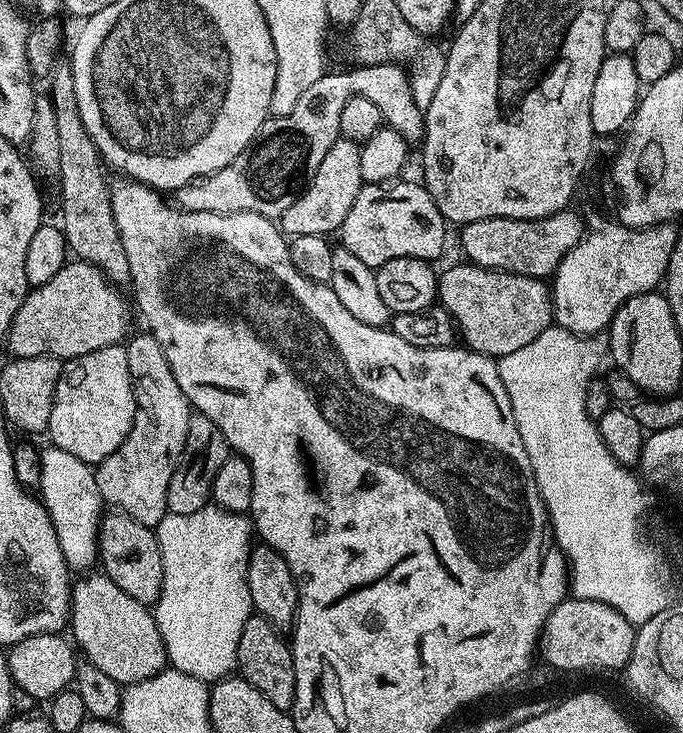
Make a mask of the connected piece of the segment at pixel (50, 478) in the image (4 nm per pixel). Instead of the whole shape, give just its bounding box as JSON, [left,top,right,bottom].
[38,446,102,573]

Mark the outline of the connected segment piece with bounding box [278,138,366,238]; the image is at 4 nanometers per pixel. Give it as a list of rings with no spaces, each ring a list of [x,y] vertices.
[[[343,138],[334,142],[330,150],[326,150],[326,158],[318,165],[315,176],[308,181],[307,188],[290,206],[290,210],[278,217],[278,227],[285,237],[315,236],[327,237],[328,232],[335,233],[346,222],[346,214],[350,214],[350,206],[354,206],[354,198],[358,198],[358,190],[366,181],[362,174],[362,154],[360,144],[354,140]]]

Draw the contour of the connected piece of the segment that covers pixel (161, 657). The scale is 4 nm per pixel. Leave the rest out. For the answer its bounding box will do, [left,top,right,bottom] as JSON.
[71,571,169,686]

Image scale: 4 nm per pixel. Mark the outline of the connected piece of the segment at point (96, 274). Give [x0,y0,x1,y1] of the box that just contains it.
[6,259,129,362]

